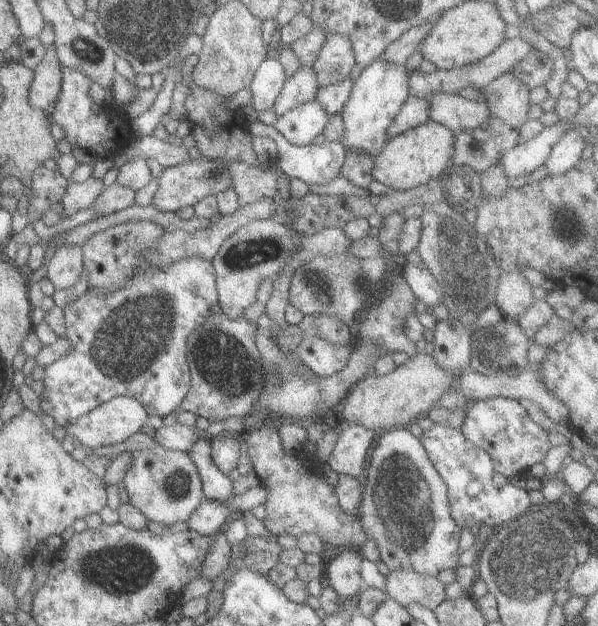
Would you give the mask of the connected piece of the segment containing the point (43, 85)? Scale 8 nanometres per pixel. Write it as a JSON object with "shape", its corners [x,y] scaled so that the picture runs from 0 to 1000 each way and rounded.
{"shape":[[[89,69],[75,77],[74,91],[69,91],[64,104],[54,112],[55,125],[45,152],[47,168],[67,174],[79,184],[87,174],[102,136],[102,104],[92,78]]]}

